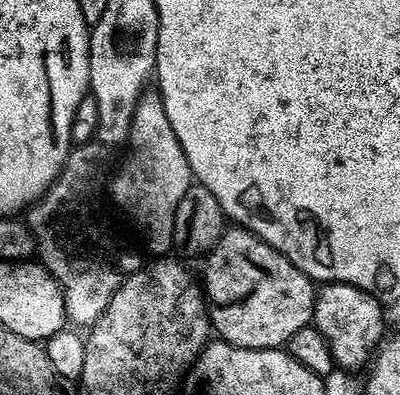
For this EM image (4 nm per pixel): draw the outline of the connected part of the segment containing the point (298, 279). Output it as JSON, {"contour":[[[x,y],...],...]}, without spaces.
{"contour":[[[244,227],[226,228],[225,234],[217,240],[217,246],[209,250],[205,265],[205,285],[203,284],[203,297],[207,302],[207,312],[209,314],[209,324],[212,332],[216,334],[220,340],[227,342],[228,345],[235,347],[243,347],[244,349],[280,349],[288,346],[291,335],[295,335],[295,331],[299,331],[303,326],[310,324],[313,319],[313,305],[317,301],[314,282],[299,267],[295,267],[295,263],[291,263],[291,259],[287,259],[285,254],[280,253],[275,247],[268,245],[259,235],[255,235],[251,230]]]}

